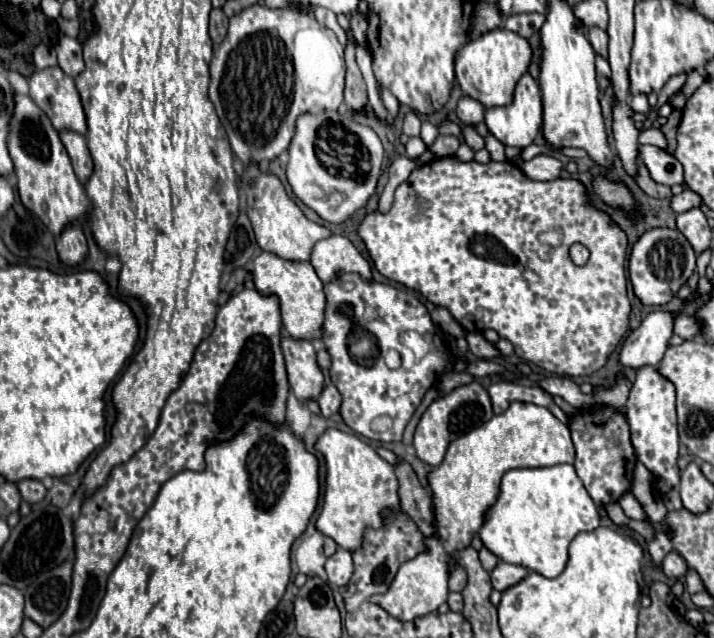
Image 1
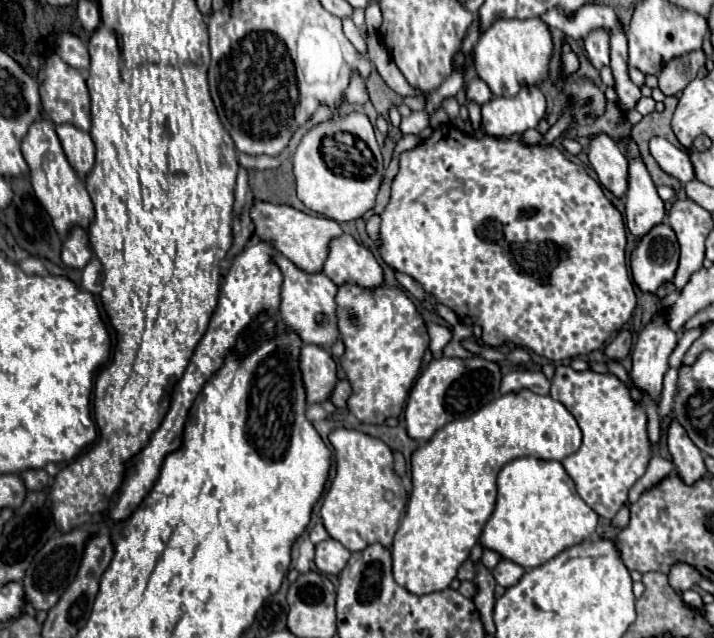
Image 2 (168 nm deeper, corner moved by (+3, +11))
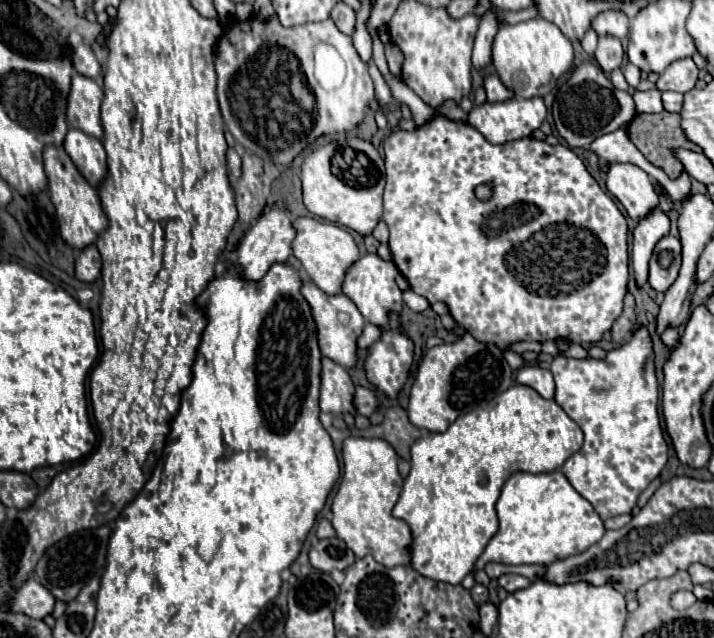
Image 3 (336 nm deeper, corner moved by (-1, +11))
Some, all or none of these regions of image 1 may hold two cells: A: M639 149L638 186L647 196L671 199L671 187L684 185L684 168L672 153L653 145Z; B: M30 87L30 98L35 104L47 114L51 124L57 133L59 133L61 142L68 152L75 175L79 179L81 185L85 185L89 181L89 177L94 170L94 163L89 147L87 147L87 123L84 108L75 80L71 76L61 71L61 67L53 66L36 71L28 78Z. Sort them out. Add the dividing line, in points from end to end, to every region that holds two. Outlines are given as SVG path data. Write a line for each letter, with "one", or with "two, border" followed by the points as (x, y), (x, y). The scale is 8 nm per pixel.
A: two, border (641, 164), (647, 168), (649, 175), (658, 183), (663, 183), (670, 187)
B: two, border (58, 132), (63, 129), (72, 129), (85, 135)

